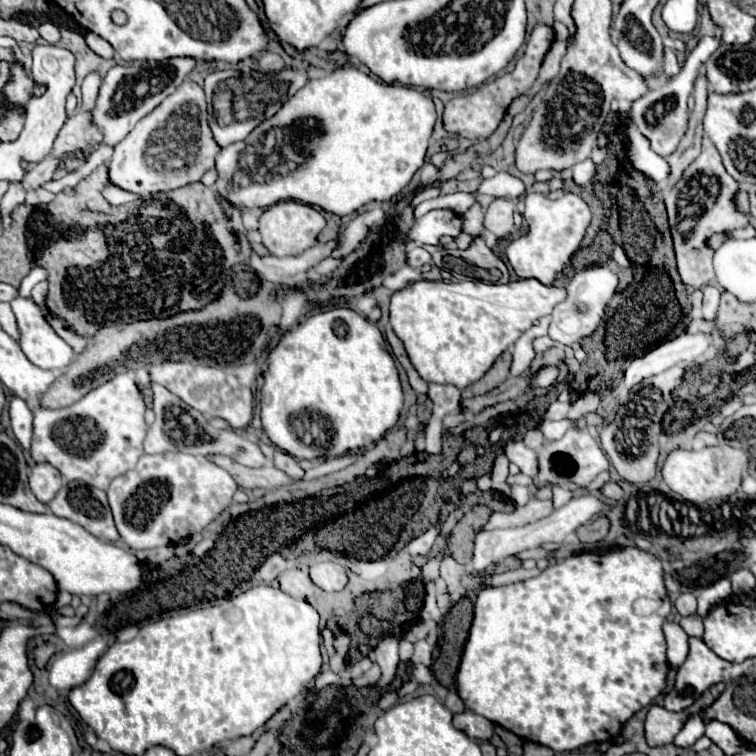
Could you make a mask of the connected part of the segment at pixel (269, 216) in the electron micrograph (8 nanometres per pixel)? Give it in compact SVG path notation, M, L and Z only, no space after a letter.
M283 200L273 206L269 206L263 216L259 218L259 232L263 238L263 246L273 256L297 256L305 252L307 248L313 248L317 244L319 232L325 228L325 218L319 210L315 210L309 204L301 204L295 200Z

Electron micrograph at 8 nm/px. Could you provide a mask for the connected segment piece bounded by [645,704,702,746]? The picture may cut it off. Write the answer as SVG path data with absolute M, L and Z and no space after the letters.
M653 704L645 718L645 736L649 746L665 746L671 744L679 730L685 726L689 716L702 711L692 711L692 706L682 712L669 712L659 704Z

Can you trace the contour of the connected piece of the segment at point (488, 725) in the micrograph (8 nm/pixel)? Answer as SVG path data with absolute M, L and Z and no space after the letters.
M465 710L463 714L455 714L453 724L455 724L455 728L463 730L469 738L475 738L479 742L489 742L495 734L495 724L491 720L477 716L469 710Z

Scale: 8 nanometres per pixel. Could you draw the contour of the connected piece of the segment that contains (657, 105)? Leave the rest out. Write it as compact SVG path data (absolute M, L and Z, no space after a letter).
M701 36L699 44L689 52L681 72L675 78L667 80L661 88L649 90L645 96L641 96L641 98L631 102L631 118L633 118L635 126L637 126L637 130L649 140L651 148L657 154L669 156L677 148L681 136L685 134L687 120L689 120L687 98L689 98L691 90L693 90L693 84L695 84L695 78L697 78L697 70L707 60L707 56L711 56L719 48L719 44L721 44L721 38L717 38L717 36Z

